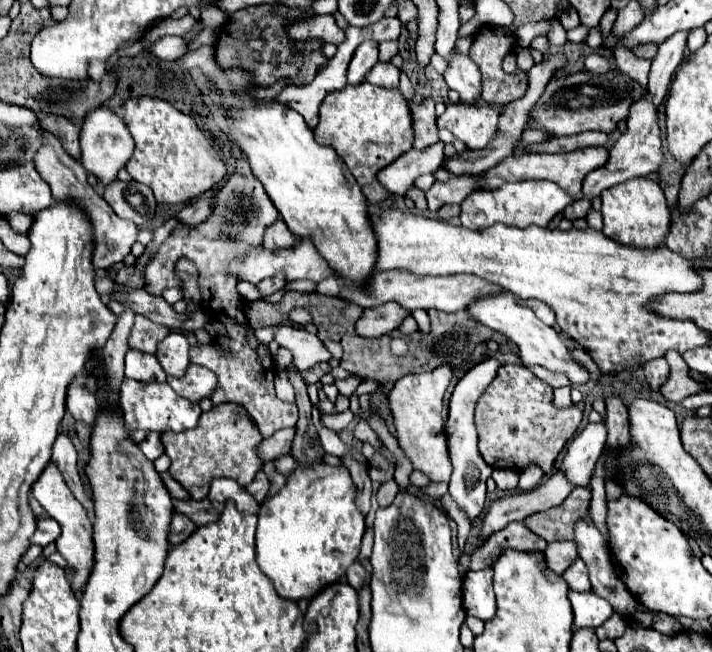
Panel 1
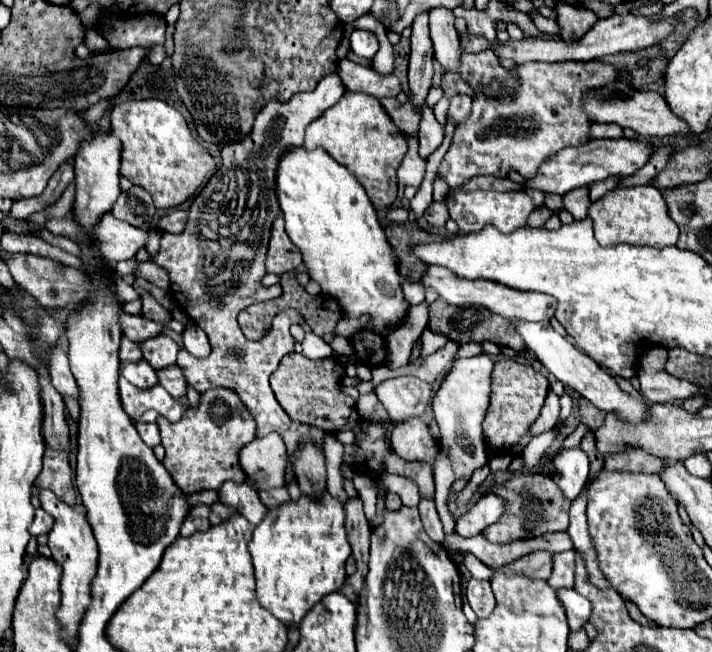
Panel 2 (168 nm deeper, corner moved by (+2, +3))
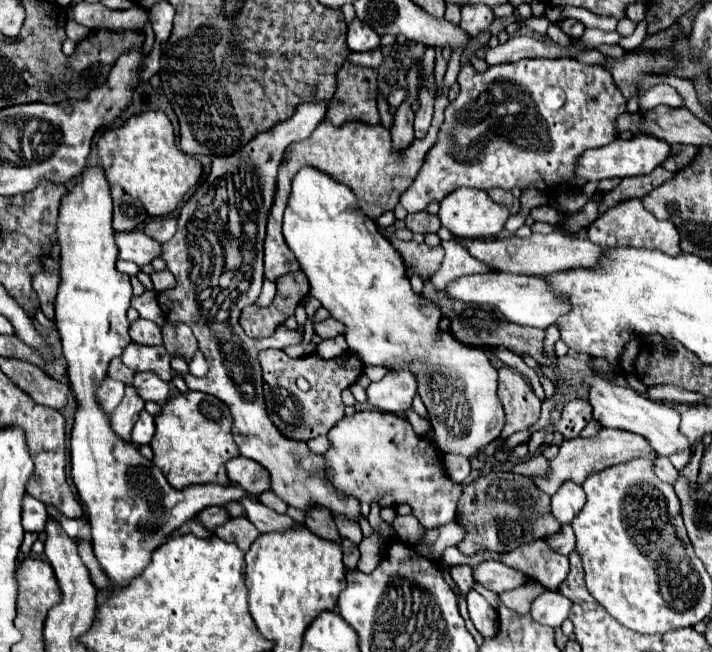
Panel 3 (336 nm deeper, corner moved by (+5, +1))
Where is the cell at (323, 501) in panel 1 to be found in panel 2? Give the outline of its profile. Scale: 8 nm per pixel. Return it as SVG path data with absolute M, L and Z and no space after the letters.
M325 492L321 500L307 500L307 496L301 496L297 502L287 502L279 508L273 508L263 518L263 522L253 528L249 552L255 568L255 594L259 604L287 628L299 626L309 608L321 602L323 596L341 590L341 586L345 584L345 562L351 556L351 546L345 530L345 508L341 502L329 496L329 492Z

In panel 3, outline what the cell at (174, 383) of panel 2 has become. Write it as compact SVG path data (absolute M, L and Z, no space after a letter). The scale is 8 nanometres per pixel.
M136 372L132 384L138 388L144 400L164 404L172 396L172 384L164 382L162 378L156 378L156 374L150 374L150 372Z

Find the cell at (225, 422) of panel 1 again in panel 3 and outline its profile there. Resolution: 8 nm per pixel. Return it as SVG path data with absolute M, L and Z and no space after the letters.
M204 392L174 394L168 404L162 406L162 414L156 416L154 422L156 434L150 442L154 450L152 462L164 472L174 488L194 484L230 484L224 464L240 452L232 438L232 414L224 402Z

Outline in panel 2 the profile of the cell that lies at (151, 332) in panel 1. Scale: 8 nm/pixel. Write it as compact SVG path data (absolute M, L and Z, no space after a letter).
M123 338L121 340L121 348L119 348L119 360L121 360L121 364L125 364L125 362L139 362L139 358L141 358L139 344Z

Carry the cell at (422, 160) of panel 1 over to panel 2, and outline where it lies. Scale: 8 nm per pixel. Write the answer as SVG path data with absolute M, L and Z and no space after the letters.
M429 106L423 108L421 112L421 122L419 122L419 156L429 158L431 152L439 148L443 142L443 126L435 120L435 114Z

